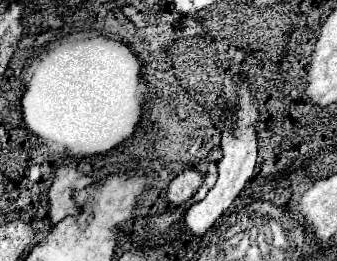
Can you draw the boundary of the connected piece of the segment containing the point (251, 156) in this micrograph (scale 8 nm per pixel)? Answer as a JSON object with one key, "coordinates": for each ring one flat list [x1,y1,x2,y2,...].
{"coordinates":[[239,87,237,89,239,95,239,103,237,109,233,113,233,121,229,125,223,127,223,137,221,137,221,149,223,149,223,157,217,163,219,167,219,179,215,183,215,187,207,193,207,197,203,201,199,201,197,205,191,205,185,213,185,225,193,235,203,235,213,223,215,219,219,219,225,209,233,203,233,199,241,193,241,189,245,187,245,183,253,177,255,171,255,159,257,159,257,137,255,137,255,127,253,123,257,121,257,103,253,101,253,95,249,91,249,87]]}

